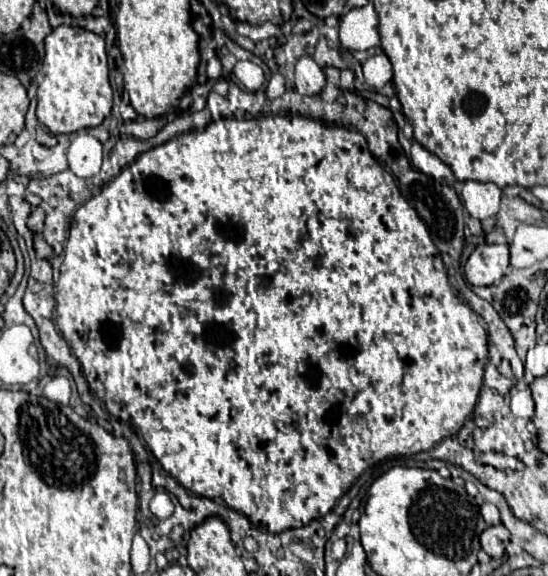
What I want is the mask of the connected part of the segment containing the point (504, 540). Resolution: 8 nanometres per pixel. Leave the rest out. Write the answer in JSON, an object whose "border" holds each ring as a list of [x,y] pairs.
{"border":[[[503,525],[487,527],[481,533],[481,547],[489,557],[503,557],[507,543],[509,543],[509,531]]]}

